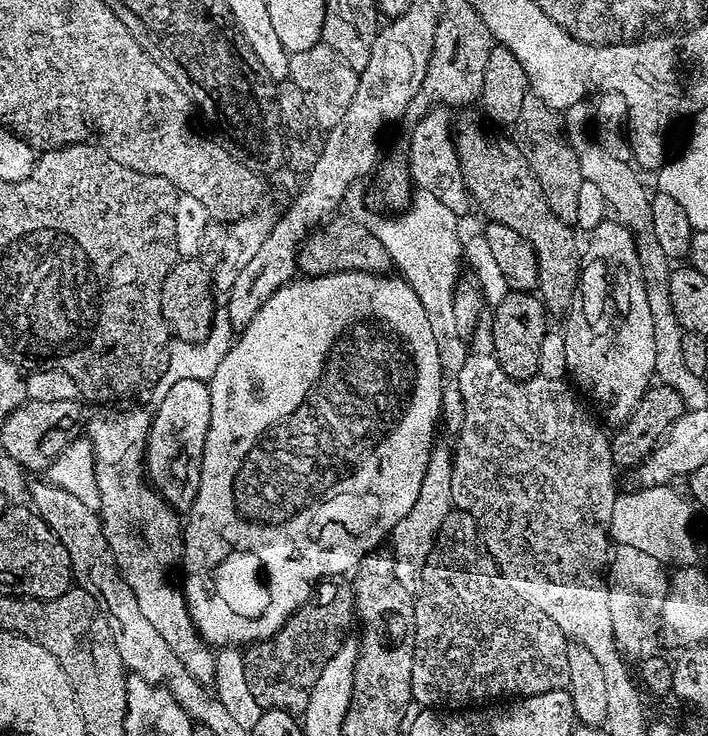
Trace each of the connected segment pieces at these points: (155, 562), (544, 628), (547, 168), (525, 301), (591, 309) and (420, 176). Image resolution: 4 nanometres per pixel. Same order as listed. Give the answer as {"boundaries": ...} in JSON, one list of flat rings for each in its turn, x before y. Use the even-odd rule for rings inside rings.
{"boundaries":[[[124,406,121,412,100,410,92,421,89,419,86,439,92,443,95,474,100,491,100,521,110,542,110,550,118,562,126,586,134,590,134,598,142,609,142,615,158,630,178,654,182,666,201,684,208,686,217,679,217,653,200,636,183,591,172,585,172,571,177,571,186,551,186,537,182,520,175,508,152,487,146,475,146,449,148,431,152,426,151,415,140,408]],[[454,510,446,522,442,522,442,530,438,530,429,558,427,583,422,588,423,597,416,608,412,671,412,699,420,708,464,710,481,702,567,689,570,682,568,637,558,630,557,624,548,615,538,610,538,606,530,606,527,602,516,604,517,591,510,590,499,566,495,564,495,558,478,539,476,523,470,514],[444,680,456,680,452,688,453,696,448,696,448,684]],[[529,94,522,98,522,111,518,114,514,131,518,150,522,150,522,158,526,158,534,178,538,178,538,186,542,186,546,206,550,206,550,210,554,210,554,214,558,214,564,224,575,225,578,186,582,186,584,179,582,170,578,170,578,154,574,154,565,133,561,113,542,102,542,98]],[[510,290,502,302,495,305,490,325,493,330,493,352,502,370,514,380,529,380,539,373,538,353,542,338,550,331,549,313,539,295,528,290]],[[606,218,590,233,587,240,588,249,585,247,582,252,580,281,576,284,576,290,572,298,572,306,566,313,566,319,568,321,562,325,564,341,566,342,566,366,568,367,568,376,570,377,571,383,581,393,584,391,596,403,597,410,612,423,612,426,619,426,625,424,630,418,630,414,634,414,638,402,644,397,644,393,648,391,654,380,656,370,654,366,654,318,650,318,650,302,646,302,646,286,640,273,640,263,638,262,638,254,636,253,636,240,632,237,632,233,615,219]],[[433,106,428,113,419,117,412,128,412,137,408,140,406,163,408,175,419,191,429,191,435,198,452,210,459,218,464,218,470,209,468,188,460,173,460,159,456,153,454,139,454,112,447,106]]]}

